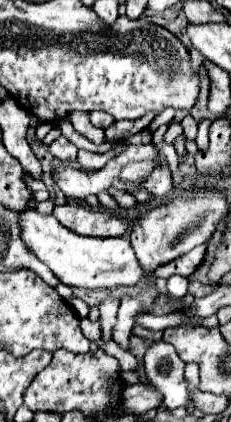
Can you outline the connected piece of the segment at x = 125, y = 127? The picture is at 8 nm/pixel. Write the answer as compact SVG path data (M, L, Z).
M150 112L148 116L142 116L140 120L118 120L118 122L114 122L110 128L106 128L106 140L116 140L116 138L126 140L126 138L134 136L136 132L144 130L156 116L158 116L158 114Z

